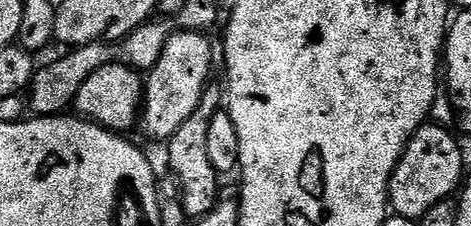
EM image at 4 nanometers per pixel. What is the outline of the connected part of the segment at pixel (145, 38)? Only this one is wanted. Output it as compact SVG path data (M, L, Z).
M148 20L135 28L130 35L119 42L101 42L99 44L82 44L71 49L69 56L61 60L52 60L49 64L41 63L32 82L26 89L28 95L28 108L32 116L58 116L67 113L76 103L78 86L107 64L124 64L140 72L149 72L157 64L162 50L172 33L172 26L166 22Z

